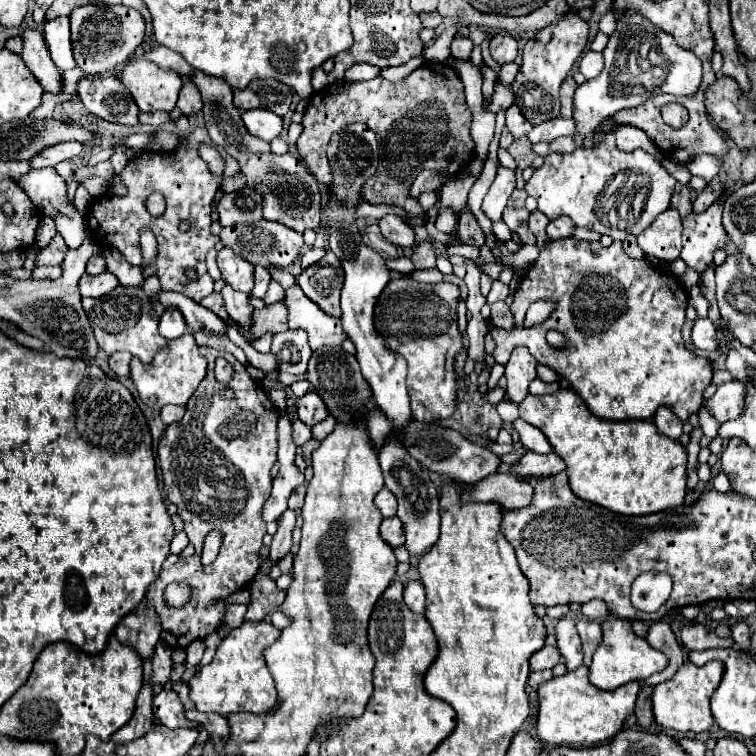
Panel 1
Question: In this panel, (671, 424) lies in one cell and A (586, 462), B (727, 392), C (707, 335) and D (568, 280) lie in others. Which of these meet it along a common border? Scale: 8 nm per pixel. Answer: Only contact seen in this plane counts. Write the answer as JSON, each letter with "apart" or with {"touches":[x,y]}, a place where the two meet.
{"A":{"touches":[662,433]},"B":"apart","C":"apart","D":{"touches":[671,410]}}

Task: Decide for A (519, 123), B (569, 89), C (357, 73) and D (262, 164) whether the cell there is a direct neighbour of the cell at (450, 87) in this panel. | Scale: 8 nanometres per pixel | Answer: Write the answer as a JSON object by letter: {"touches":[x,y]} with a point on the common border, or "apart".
{"A":"apart","B":"apart","C":{"touches":[361,80]},"D":{"touches":[307,168]}}

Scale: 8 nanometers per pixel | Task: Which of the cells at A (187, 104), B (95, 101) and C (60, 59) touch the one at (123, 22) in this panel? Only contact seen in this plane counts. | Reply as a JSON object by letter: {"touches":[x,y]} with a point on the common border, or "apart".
{"A":"apart","B":{"touches":[99,73]},"C":{"touches":[71,41]}}

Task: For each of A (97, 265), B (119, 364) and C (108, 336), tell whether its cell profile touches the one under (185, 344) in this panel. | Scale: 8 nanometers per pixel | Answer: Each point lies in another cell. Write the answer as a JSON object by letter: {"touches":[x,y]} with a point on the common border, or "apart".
{"A":"apart","B":{"touches":[130,366]},"C":{"touches":[153,357]}}

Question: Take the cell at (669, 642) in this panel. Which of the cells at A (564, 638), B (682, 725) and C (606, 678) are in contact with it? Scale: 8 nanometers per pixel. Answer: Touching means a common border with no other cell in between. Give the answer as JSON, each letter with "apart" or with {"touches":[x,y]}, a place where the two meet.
{"A":"apart","B":{"touches":[673,675]},"C":{"touches":[662,653]}}

